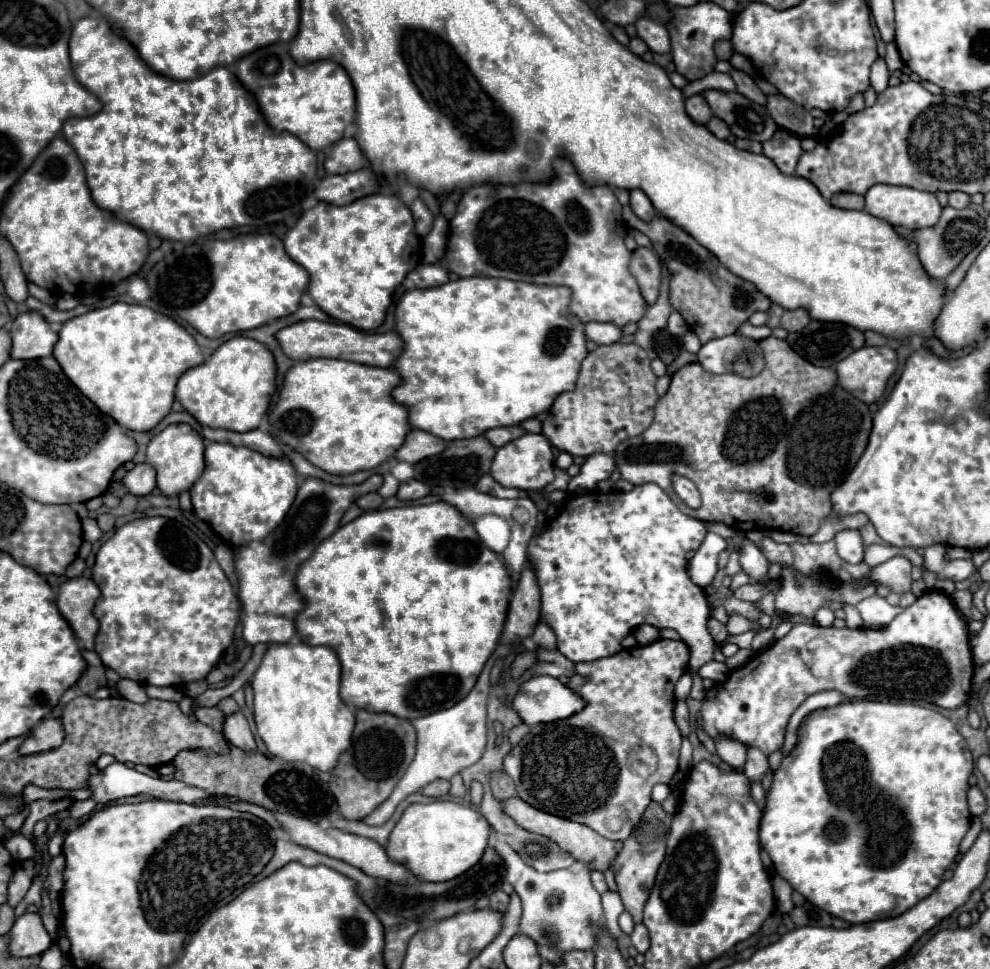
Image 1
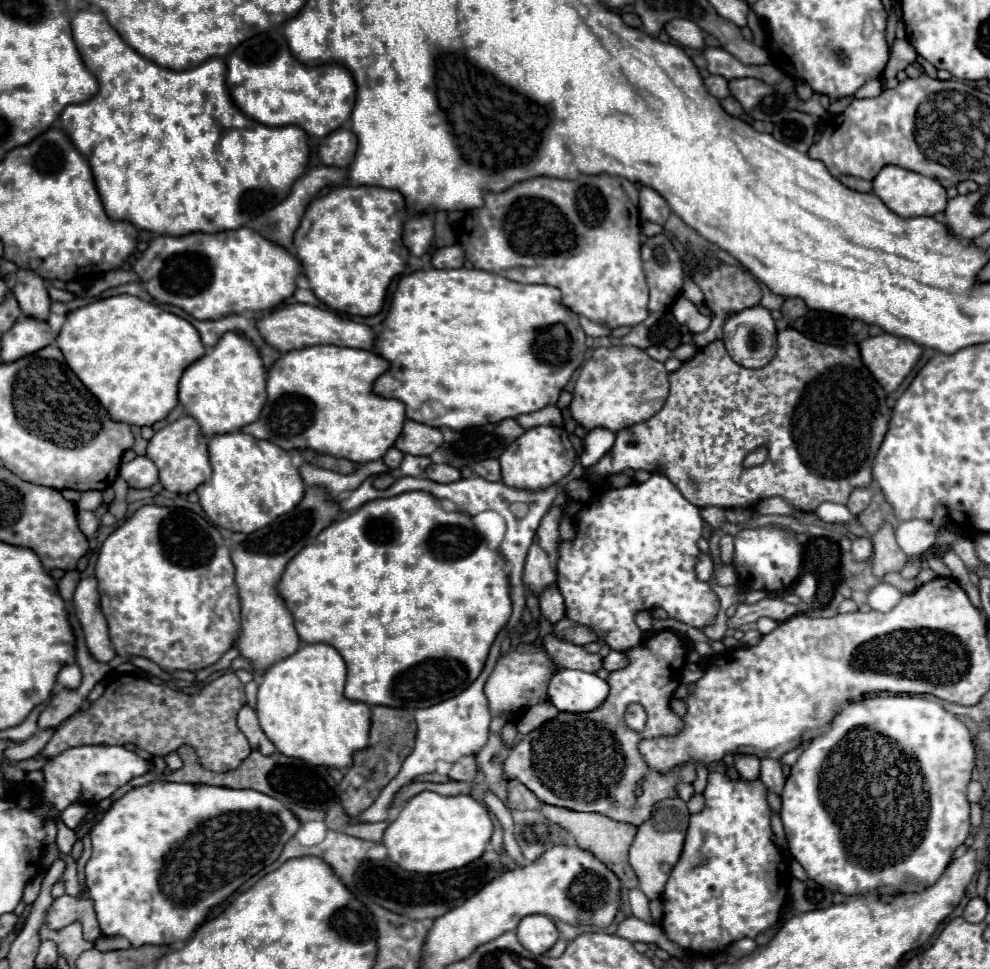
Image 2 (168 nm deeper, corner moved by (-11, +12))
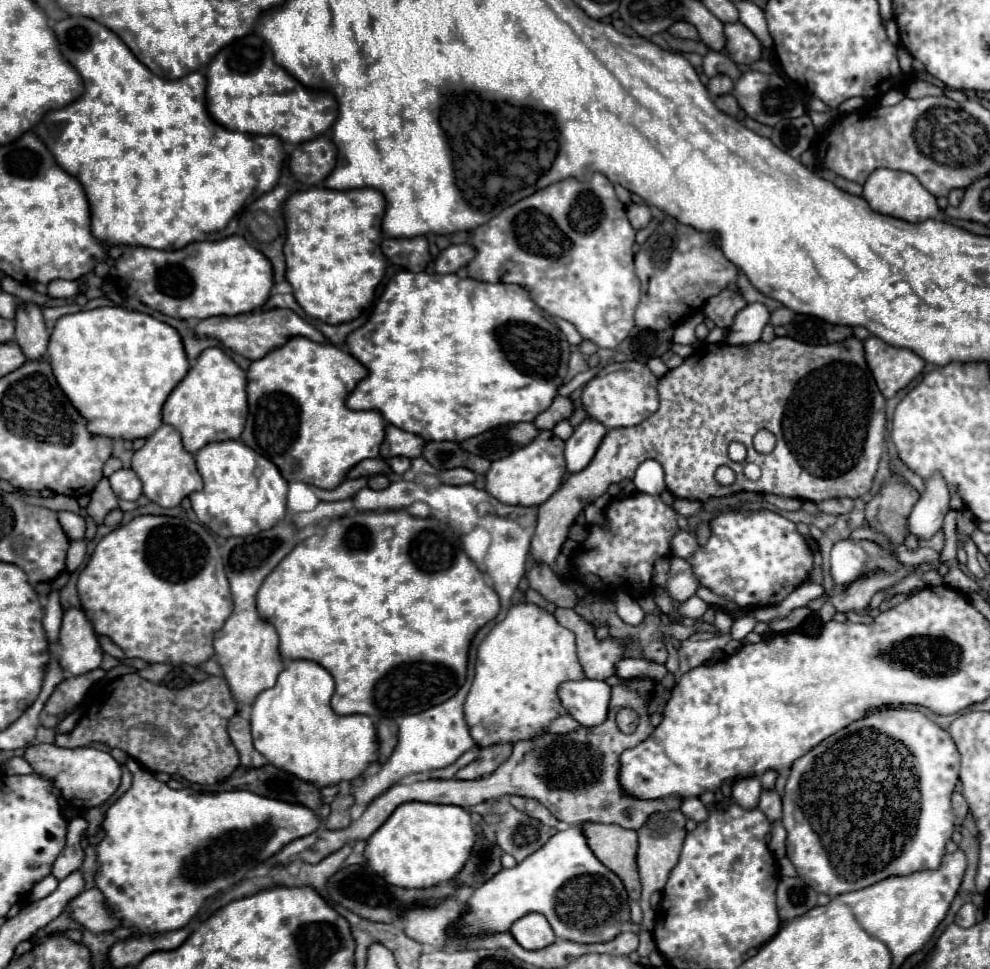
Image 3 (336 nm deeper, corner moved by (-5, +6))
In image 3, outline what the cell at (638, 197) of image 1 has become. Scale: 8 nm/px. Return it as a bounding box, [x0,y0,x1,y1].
[628,203,652,229]

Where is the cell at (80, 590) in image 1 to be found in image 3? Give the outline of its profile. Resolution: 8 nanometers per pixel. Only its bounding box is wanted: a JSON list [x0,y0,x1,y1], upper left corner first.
[58,607,104,675]

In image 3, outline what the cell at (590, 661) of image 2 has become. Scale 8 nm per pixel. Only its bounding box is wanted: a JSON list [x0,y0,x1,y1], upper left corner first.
[554,609,624,681]

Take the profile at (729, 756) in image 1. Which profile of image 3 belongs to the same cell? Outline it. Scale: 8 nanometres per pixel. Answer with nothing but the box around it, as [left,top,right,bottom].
[732,777,762,809]

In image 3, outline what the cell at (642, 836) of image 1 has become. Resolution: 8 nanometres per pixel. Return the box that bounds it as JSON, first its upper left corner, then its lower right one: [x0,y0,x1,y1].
[636,811,686,931]

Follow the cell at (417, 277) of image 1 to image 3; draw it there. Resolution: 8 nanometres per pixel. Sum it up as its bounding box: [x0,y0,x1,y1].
[434,243,474,273]

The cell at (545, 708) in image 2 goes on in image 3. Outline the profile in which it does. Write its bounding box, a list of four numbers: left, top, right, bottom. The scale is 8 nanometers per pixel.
[548,715,580,733]

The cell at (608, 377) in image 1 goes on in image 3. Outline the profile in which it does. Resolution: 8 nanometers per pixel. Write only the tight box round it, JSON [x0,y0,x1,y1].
[580,361,658,429]

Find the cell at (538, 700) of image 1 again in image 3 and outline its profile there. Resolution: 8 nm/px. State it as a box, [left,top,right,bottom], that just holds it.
[558,679,610,727]

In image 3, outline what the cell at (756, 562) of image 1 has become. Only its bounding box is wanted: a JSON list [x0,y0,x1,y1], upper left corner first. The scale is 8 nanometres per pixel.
[688,511,812,607]

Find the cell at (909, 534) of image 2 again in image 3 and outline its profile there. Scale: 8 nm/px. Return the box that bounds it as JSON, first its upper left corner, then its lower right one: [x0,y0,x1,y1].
[908,475,950,541]

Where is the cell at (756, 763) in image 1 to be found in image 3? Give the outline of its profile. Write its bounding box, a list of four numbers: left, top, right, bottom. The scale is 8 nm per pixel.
[758,789,782,821]

